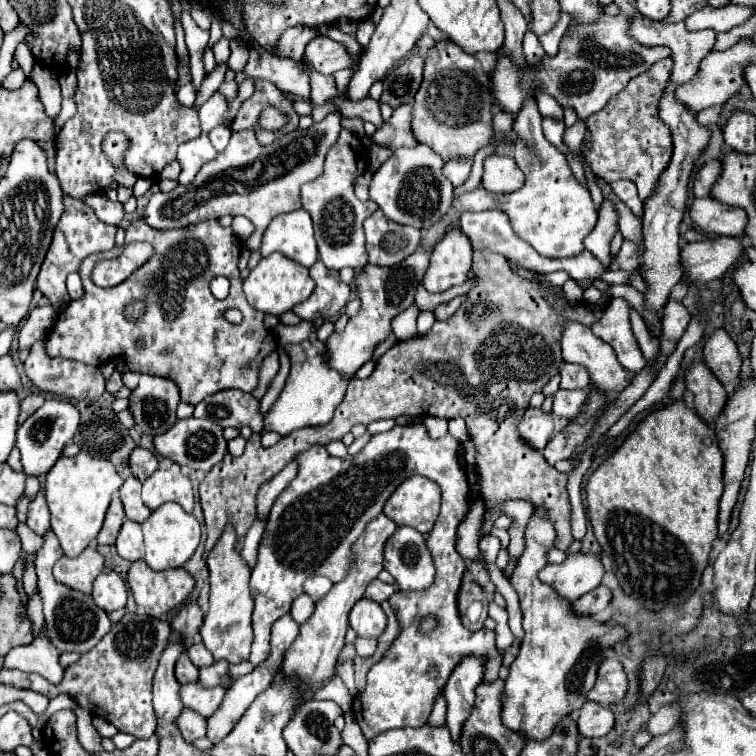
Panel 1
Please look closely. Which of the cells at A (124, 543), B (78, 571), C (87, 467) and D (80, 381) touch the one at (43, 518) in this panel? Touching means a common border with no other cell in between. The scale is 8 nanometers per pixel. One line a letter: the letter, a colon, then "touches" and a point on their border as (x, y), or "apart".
A: apart
B: apart
C: touches (46, 504)
D: apart

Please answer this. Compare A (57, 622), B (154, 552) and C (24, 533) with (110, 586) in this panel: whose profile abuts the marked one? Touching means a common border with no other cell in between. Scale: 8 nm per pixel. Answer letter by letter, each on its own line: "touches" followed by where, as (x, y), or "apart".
A: touches (97, 604)
B: apart
C: apart

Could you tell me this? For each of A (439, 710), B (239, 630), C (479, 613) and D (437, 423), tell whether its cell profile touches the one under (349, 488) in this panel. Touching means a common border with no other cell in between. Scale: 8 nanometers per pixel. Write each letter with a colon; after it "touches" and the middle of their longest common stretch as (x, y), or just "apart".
A: touches (432, 708)
B: touches (251, 614)
C: touches (458, 608)
D: touches (429, 434)

